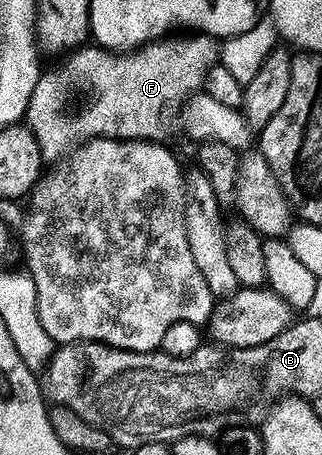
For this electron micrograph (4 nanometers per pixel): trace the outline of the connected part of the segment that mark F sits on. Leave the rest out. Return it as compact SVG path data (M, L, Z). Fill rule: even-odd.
M182 35L179 41L159 39L129 51L114 52L94 43L83 43L67 52L61 65L54 65L39 76L26 108L25 124L34 133L42 152L43 162L54 163L74 152L78 146L94 137L114 137L117 141L169 142L174 132L179 132L182 106L191 93L203 88L206 73L219 64L220 45L213 37ZM70 87L86 91L86 102L79 109L70 106L74 93Z

